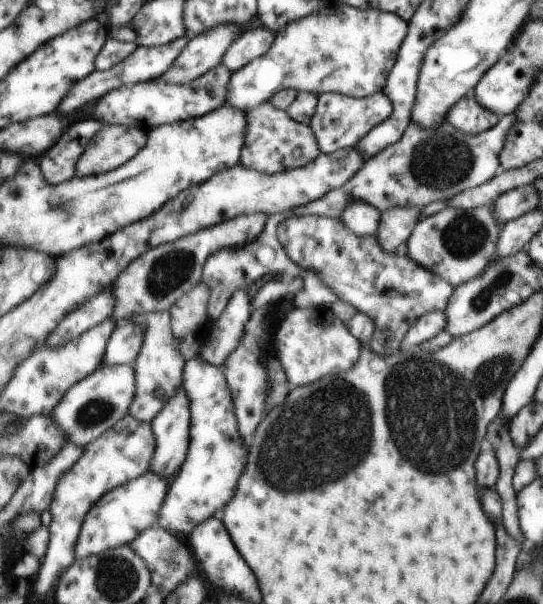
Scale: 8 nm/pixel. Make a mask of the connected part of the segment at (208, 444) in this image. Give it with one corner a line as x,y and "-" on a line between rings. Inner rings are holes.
202,356
196,360
188,360
185,387
192,399
191,407
194,417
191,452
178,477
172,480
171,493
168,495
160,519
161,526
174,534
183,532
193,534
201,524
221,516
226,505
238,492
236,491
239,487
238,481
248,465
248,449
242,443
244,439
240,434
235,400
224,367
209,363

